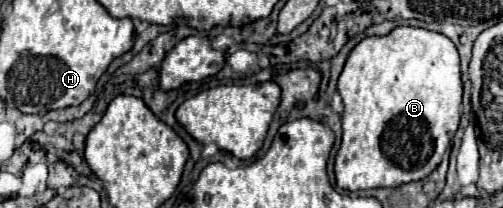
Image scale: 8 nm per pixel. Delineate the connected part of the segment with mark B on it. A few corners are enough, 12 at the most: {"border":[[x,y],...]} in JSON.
{"border":[[395,27],[351,49],[333,167],[419,181],[459,127],[457,47]]}

